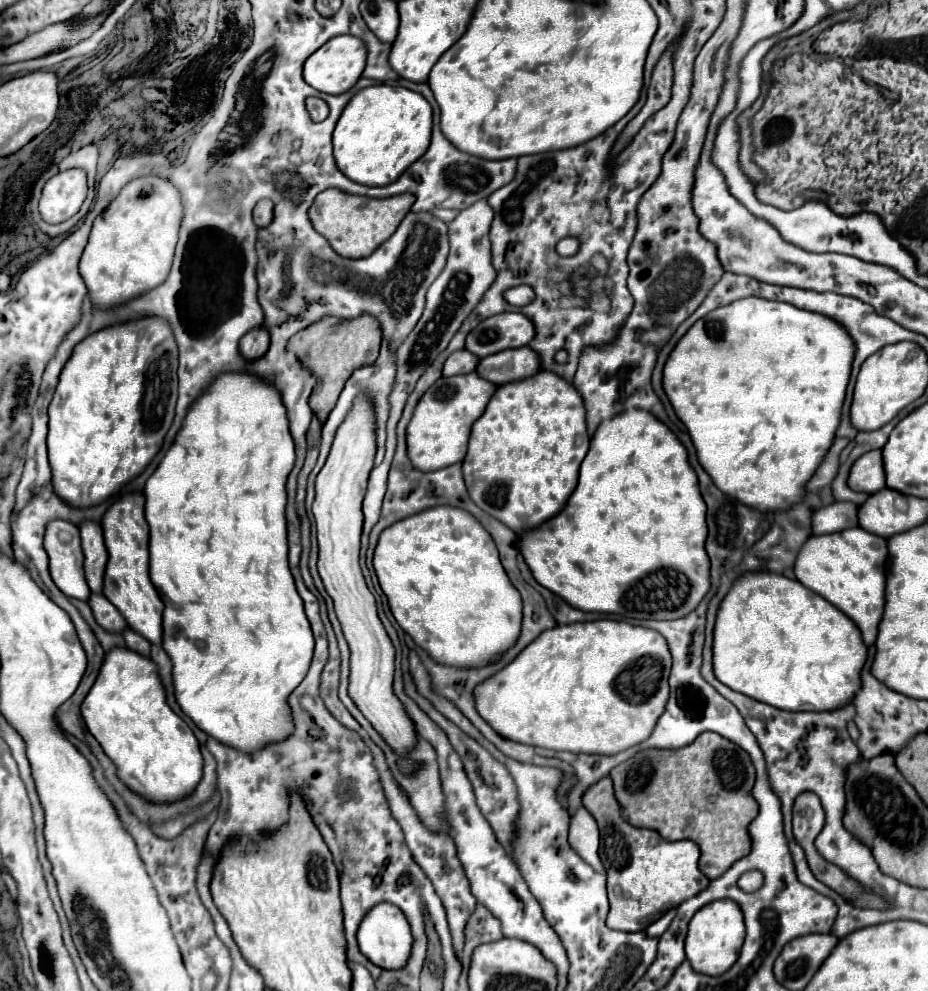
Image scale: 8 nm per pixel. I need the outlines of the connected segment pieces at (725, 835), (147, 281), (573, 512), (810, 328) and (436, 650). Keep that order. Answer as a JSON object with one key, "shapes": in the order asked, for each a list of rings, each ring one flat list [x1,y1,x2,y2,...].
{"shapes":[[[716,732,700,734,690,746,680,750,642,750,610,772,614,780,614,796,620,804,622,818,636,828,656,830,666,840,692,840,702,850,702,872,708,880,722,876,736,860,752,848,748,824,758,814,758,802,752,798,756,770,750,756]],[[142,176,124,186,118,198,94,220,90,240,80,258,80,276,88,288,90,302,98,310,122,306,168,278,178,226,182,218,178,190,162,178]],[[624,410,624,414,618,414,616,418,604,422,604,426,600,426,600,430,596,430,596,434,592,436,590,450,580,466,580,482,572,492,566,508,548,522,544,522,542,526,534,528,532,532,524,532,522,538,518,536,516,546,522,552,526,564,530,566,534,578,554,594,562,596,570,606,576,606,578,610,620,614,624,618,636,618,636,620,676,620,696,610,696,606,710,590,710,562,704,550,706,536,708,536,706,504,698,488,696,472,688,462,688,452,684,444,664,422,660,422,654,414,648,414,648,410]],[[744,298,736,300,728,306,722,306,720,310,714,310,712,314,706,314,700,318,676,344,672,350,666,366,664,366,664,390,678,414,678,418,686,424,690,438,696,446,696,452,700,450,700,464,710,474,712,482,724,490,724,494,732,494,732,498,740,498,744,506,752,506,756,510,764,512,776,512,776,510,788,510,788,506,796,506,800,502,800,494,804,494,804,482,816,472,816,466,824,462,824,454,828,454,828,446,832,446,832,438,836,438,836,430,842,420,842,406,846,400,846,388,852,374,852,358,856,354,856,344,852,342,852,336,848,330,844,330,834,318,828,318,824,314,816,314,810,310,796,308,786,302,772,302,764,298]],[[434,506,388,526,374,552,374,570,400,628,442,666,484,668,506,654,520,638,520,592,508,582,492,536,466,510]]]}

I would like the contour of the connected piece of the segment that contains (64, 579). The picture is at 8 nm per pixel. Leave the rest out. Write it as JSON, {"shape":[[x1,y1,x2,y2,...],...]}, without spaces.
{"shape":[[54,520,48,524,44,548,50,556,50,576,54,584,68,596,86,602,90,596,84,572,82,572,82,546,80,532,74,524]]}

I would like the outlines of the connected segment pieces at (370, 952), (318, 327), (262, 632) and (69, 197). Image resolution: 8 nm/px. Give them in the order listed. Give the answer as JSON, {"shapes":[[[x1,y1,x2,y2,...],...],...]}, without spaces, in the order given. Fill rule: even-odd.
{"shapes":[[[388,902,376,904,372,910,368,910,368,914,364,916,364,920,358,926,358,946,360,952,374,962,380,968,388,968,388,970,398,970,406,964,410,948,412,948,412,934,410,934,410,926,406,922,404,912]],[[366,314,348,322,338,318,322,318,320,322,308,326,306,330,290,338,288,352,292,352,302,362,302,366,310,366,310,370,316,376,316,386,310,394,310,408,314,410,320,424,324,424,324,418,328,418,328,414,336,406,340,390,344,388,344,382,352,376,352,370,376,362,380,340,380,326,372,316]],[[220,374,214,384,206,390,206,394,202,394,190,408,186,420,184,420,184,426,182,430,178,432,176,436,176,442,174,446,166,452,166,456,162,458,162,462,158,464,156,472,148,478,146,482,146,488,144,488,144,496,146,496,146,520,150,524,150,580,154,584,154,588,158,590,158,594,162,596,164,600,164,644,162,648,166,650,166,654,170,656,172,660,172,680,174,680,174,690,176,690,176,702,180,704,182,712,202,730,206,732,208,736,212,738,220,738,220,742,224,742,226,746,236,746,236,750,260,750,260,746,268,746,268,742,282,742,284,738,290,738,292,736,292,716,288,714,288,694,292,694,292,690,304,680,304,674,308,674,308,666,312,662,312,654,314,654,314,638,312,638,312,630,310,630,310,622,304,614,304,606,302,606,302,598,298,596,296,592,296,586,294,586,294,578,290,574,290,568,288,568,288,542,286,542,286,516,284,516,284,508,286,508,286,478,294,466,294,442,292,442,292,436,290,436,290,430,288,430,288,418,286,418,286,408,280,400,280,394,276,394,278,390,272,388,270,384,264,384,260,378,248,378,246,374],[196,640,202,640,206,644,204,650,200,650,196,646]],[[66,170,52,176,40,198,40,214,48,224,60,224,74,216,86,198,86,172]]]}

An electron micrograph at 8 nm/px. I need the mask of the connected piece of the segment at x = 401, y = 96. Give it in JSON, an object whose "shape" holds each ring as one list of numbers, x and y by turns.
{"shape":[[376,84,360,90,344,108,334,130,334,158,354,182,384,186,414,164,430,146,432,106,418,92,402,86]]}

